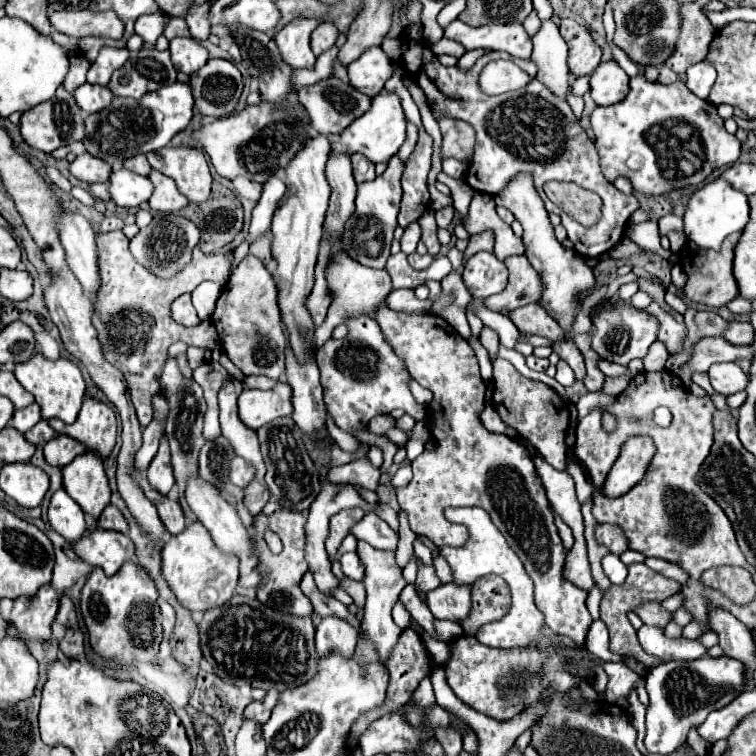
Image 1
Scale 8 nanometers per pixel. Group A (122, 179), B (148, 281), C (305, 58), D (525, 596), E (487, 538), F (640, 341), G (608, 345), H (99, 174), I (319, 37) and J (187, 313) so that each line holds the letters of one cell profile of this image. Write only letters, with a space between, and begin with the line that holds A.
A
B
C
D E
F G
H
I
J

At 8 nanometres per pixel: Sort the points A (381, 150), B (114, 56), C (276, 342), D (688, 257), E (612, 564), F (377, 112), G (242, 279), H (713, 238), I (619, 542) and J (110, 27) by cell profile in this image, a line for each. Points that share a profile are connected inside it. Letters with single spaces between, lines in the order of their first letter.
A F
B
C G
D
E
H
I
J

